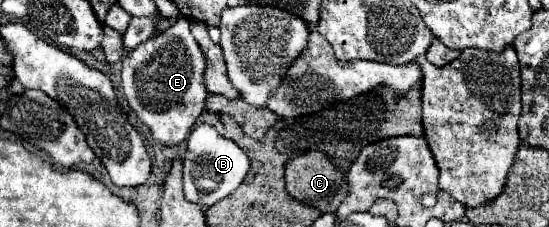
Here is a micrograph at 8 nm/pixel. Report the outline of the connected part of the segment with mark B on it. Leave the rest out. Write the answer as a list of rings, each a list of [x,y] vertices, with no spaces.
[[[200,124],[192,134],[188,136],[188,152],[184,158],[184,194],[186,200],[198,204],[202,210],[208,210],[214,206],[214,202],[228,196],[232,190],[236,190],[244,176],[248,174],[250,160],[246,152],[232,140],[222,138],[214,126]]]

